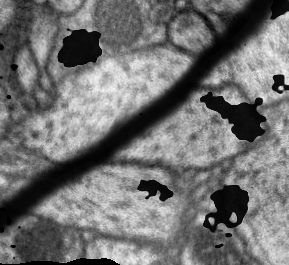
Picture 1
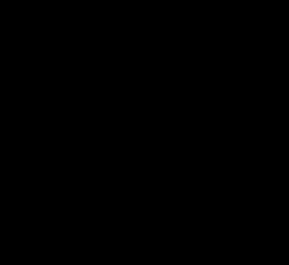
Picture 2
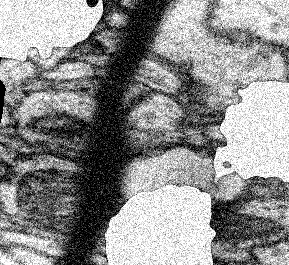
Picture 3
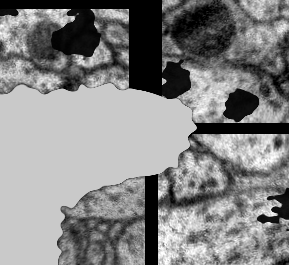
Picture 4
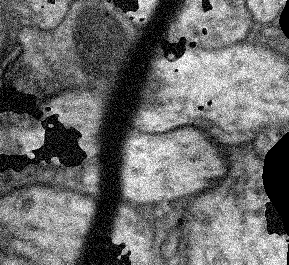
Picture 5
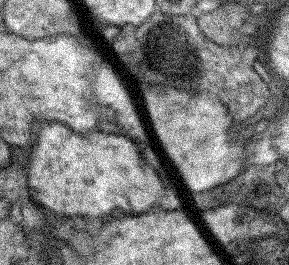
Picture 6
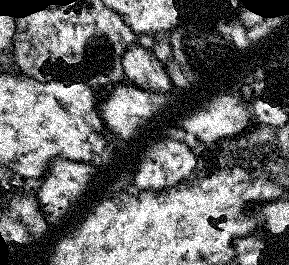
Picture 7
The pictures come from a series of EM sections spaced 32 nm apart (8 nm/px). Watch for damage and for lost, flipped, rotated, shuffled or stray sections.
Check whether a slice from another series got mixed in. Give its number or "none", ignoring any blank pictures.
3

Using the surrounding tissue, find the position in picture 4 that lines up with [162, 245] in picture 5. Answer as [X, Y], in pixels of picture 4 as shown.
[102, 253]

